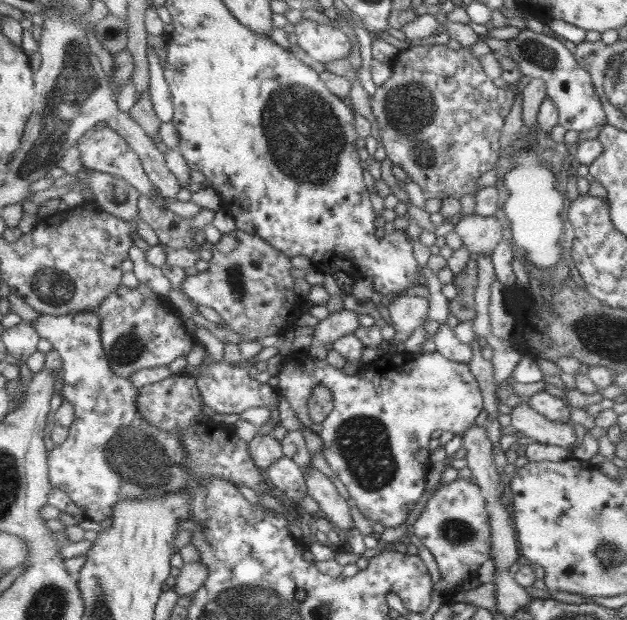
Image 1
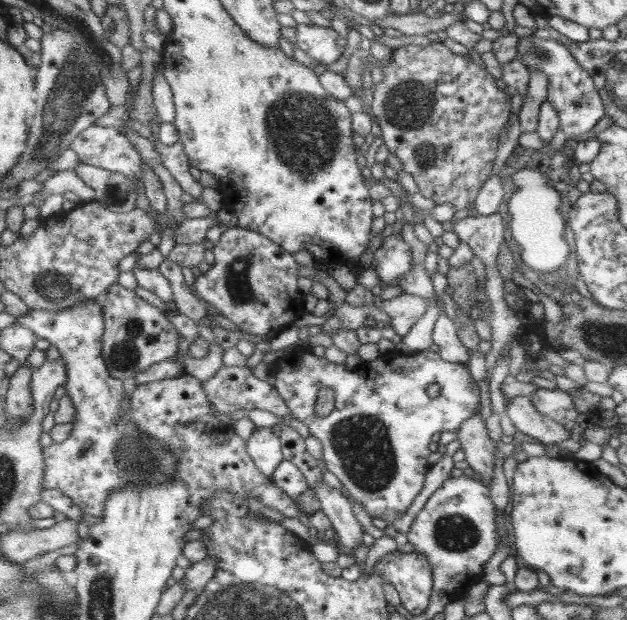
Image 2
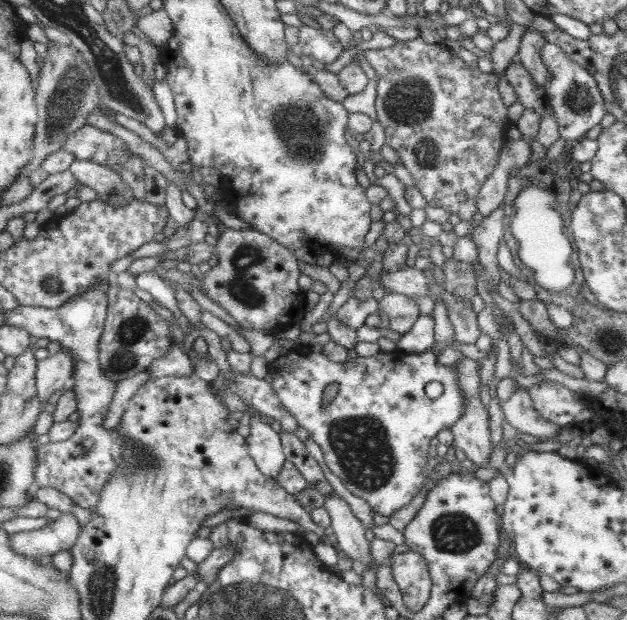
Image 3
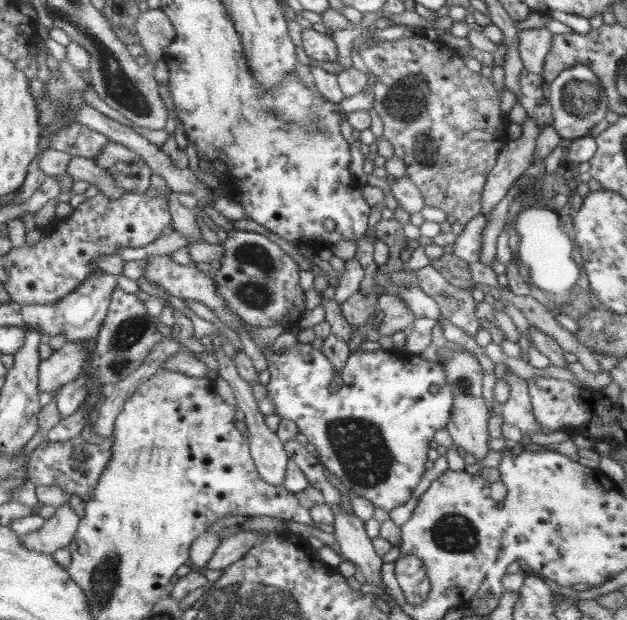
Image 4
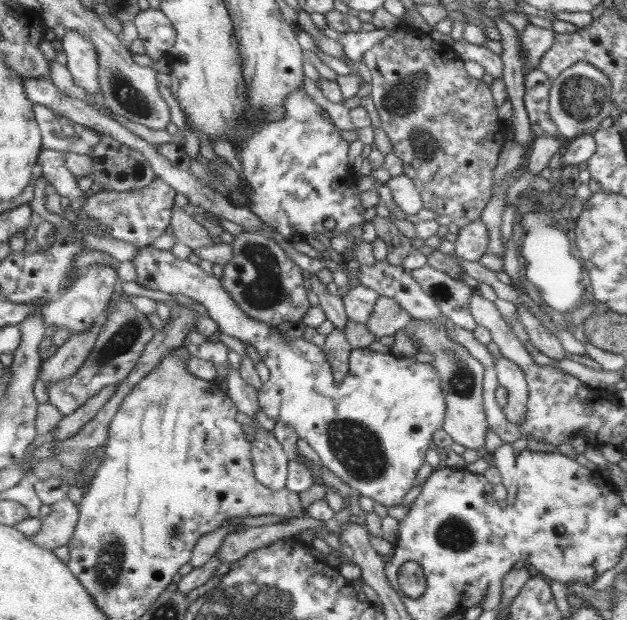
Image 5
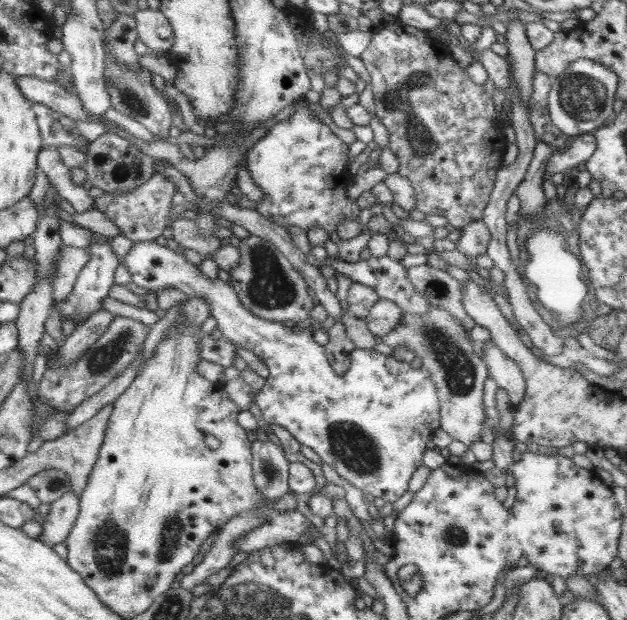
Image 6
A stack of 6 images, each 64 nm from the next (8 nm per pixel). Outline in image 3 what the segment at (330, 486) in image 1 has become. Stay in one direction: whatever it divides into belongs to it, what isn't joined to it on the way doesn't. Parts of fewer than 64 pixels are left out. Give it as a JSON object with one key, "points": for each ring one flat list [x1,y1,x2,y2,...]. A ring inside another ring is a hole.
{"points":[[336,493,325,496,324,509,328,511,336,537,336,548,341,556,360,560,364,566,372,560,370,541,364,537,366,527,356,518,349,505]]}

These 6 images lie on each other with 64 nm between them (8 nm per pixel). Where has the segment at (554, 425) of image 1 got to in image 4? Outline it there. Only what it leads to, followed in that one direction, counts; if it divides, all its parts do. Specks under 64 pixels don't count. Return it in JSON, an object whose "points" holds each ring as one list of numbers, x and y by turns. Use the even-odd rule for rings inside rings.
{"points":[[508,366,506,368,506,375,502,379,510,384,510,394,508,400,500,406,504,421,517,426,523,433,540,434,541,424,535,419,532,412,527,381,510,371]]}

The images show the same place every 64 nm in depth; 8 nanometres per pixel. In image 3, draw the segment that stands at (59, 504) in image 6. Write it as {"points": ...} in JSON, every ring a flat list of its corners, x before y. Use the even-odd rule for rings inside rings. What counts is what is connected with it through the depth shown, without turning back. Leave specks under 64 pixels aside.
{"points":[[62,512,58,519,38,530,12,533,9,541,11,549,17,554,26,558,40,558,60,551,68,551,74,546,79,531,79,522,74,514]]}

